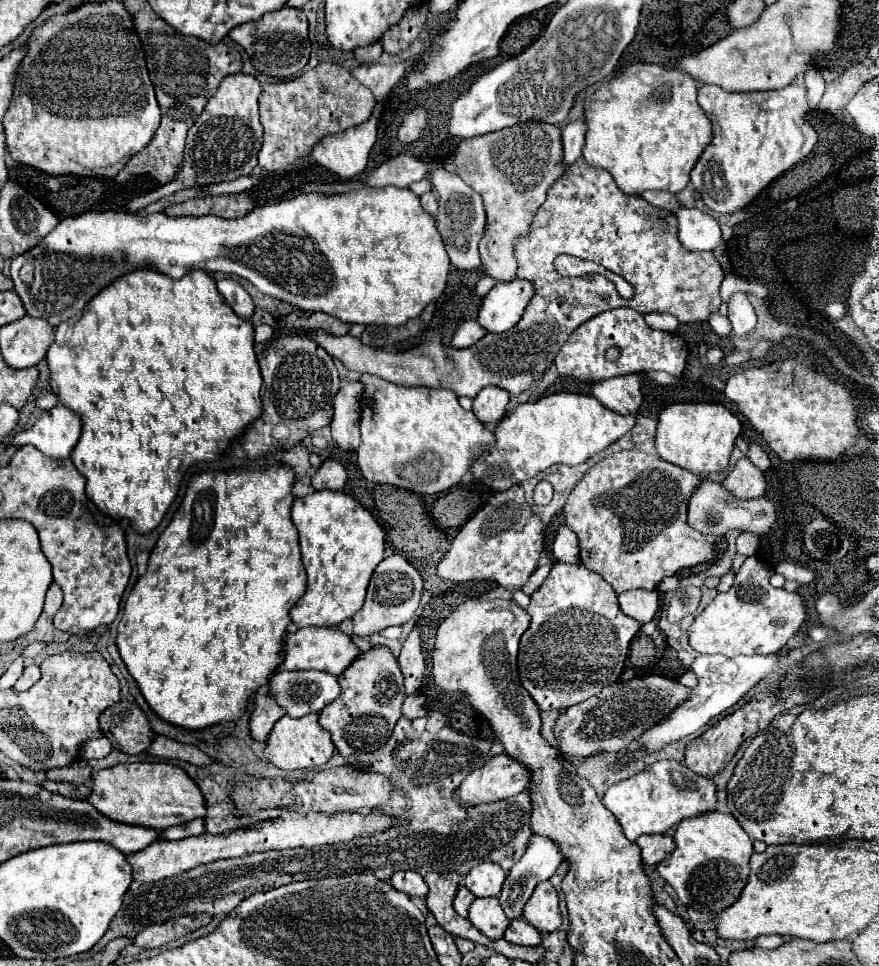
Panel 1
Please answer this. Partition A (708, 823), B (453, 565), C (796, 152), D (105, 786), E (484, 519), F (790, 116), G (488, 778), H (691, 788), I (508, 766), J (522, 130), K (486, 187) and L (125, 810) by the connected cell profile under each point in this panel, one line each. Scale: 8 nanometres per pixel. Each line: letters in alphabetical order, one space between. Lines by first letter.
A
B E
C F
D L
G I
H
J K

